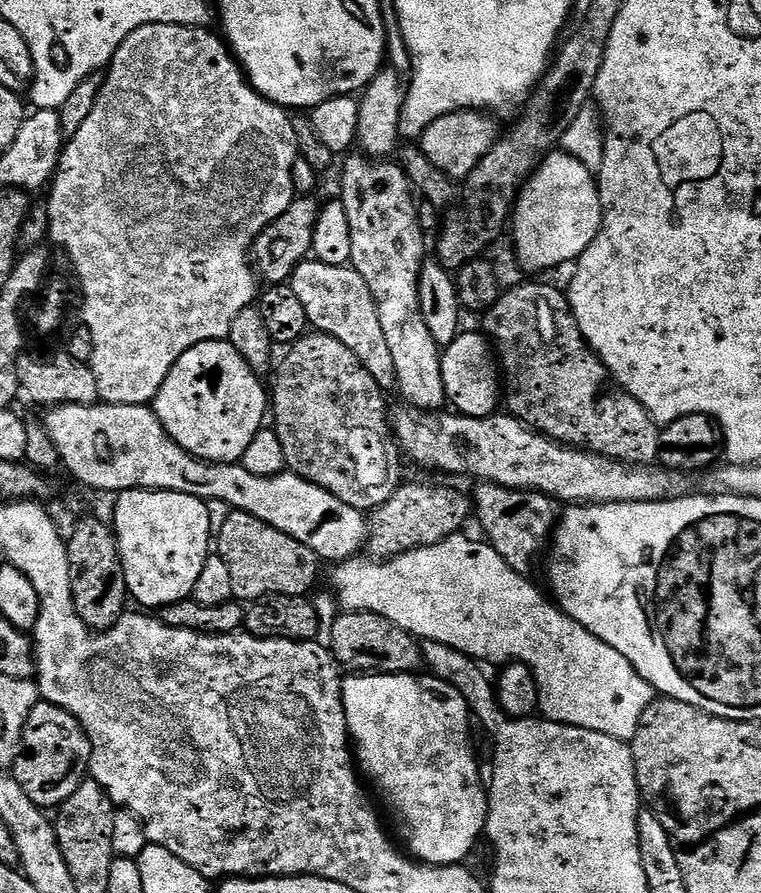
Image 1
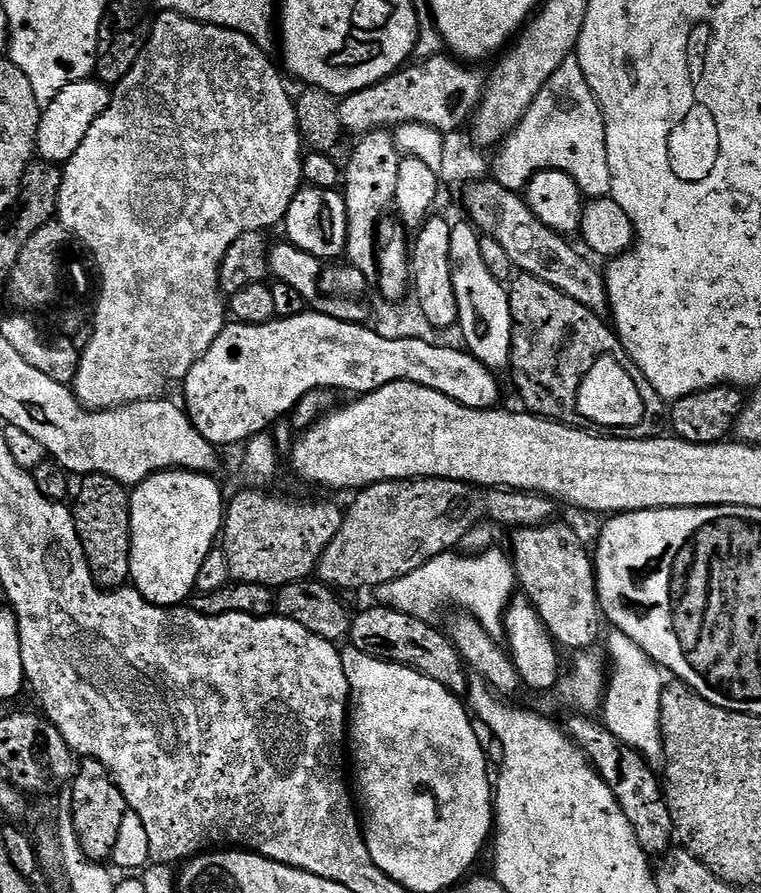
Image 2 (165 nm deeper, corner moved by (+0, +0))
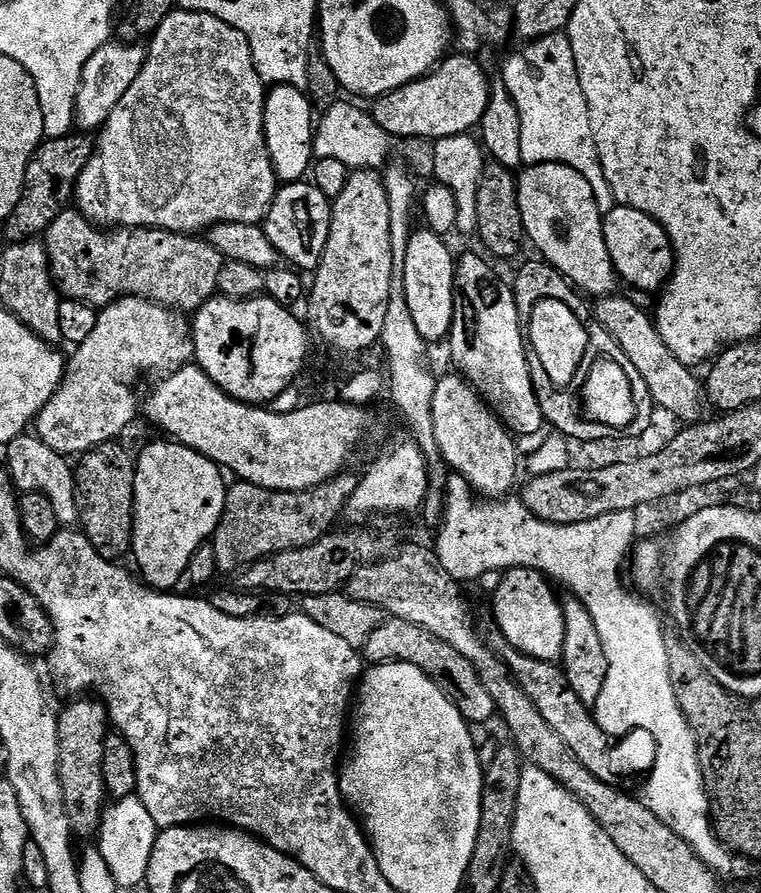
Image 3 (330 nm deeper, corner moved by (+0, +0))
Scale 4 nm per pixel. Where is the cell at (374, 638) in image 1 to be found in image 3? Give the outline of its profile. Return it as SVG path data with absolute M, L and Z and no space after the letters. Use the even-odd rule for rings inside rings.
M395 618L385 619L384 623L370 634L370 642L362 649L365 661L372 664L413 664L422 670L431 680L450 697L456 709L464 715L469 725L484 724L491 716L497 715L494 698L490 698L486 686L482 686L482 678L478 678L478 670L450 642L442 642L438 634L430 634L422 626L414 626L414 622L406 622Z

